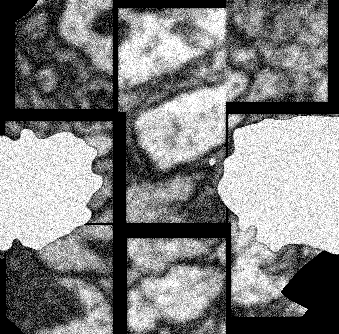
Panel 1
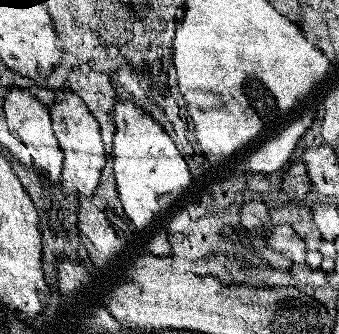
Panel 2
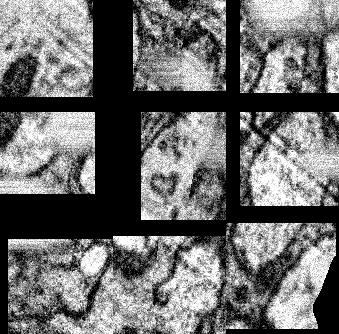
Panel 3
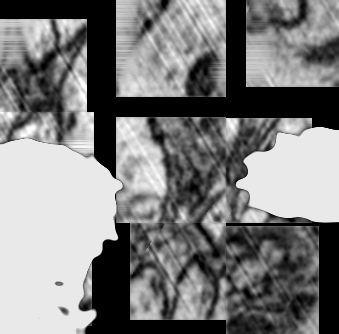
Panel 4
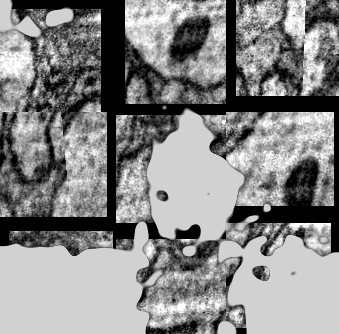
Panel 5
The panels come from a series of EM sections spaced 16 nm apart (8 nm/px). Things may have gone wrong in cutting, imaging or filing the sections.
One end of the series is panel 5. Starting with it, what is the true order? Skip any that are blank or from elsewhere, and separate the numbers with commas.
5, 3, 4, 2, 1

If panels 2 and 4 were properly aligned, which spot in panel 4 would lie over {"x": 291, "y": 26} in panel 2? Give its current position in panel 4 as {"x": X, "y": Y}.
{"x": 173, "y": 0}

